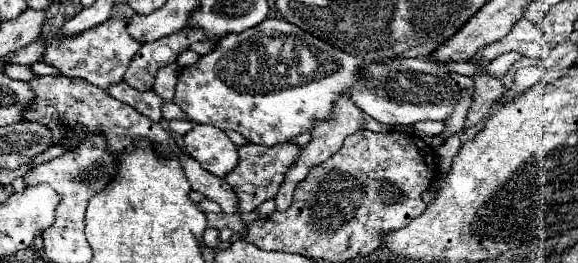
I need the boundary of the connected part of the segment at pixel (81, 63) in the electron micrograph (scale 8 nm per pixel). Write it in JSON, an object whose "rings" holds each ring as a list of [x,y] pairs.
{"rings":[[[119,16],[119,18],[109,18],[105,24],[99,24],[97,28],[91,28],[91,32],[83,32],[81,36],[57,40],[55,34],[49,34],[47,36],[49,46],[45,52],[45,62],[59,68],[61,74],[65,74],[65,76],[85,78],[87,82],[109,92],[109,88],[113,84],[123,82],[123,76],[125,76],[133,56],[141,48],[141,42],[133,40],[125,32],[125,24],[127,24],[127,18]]]}

